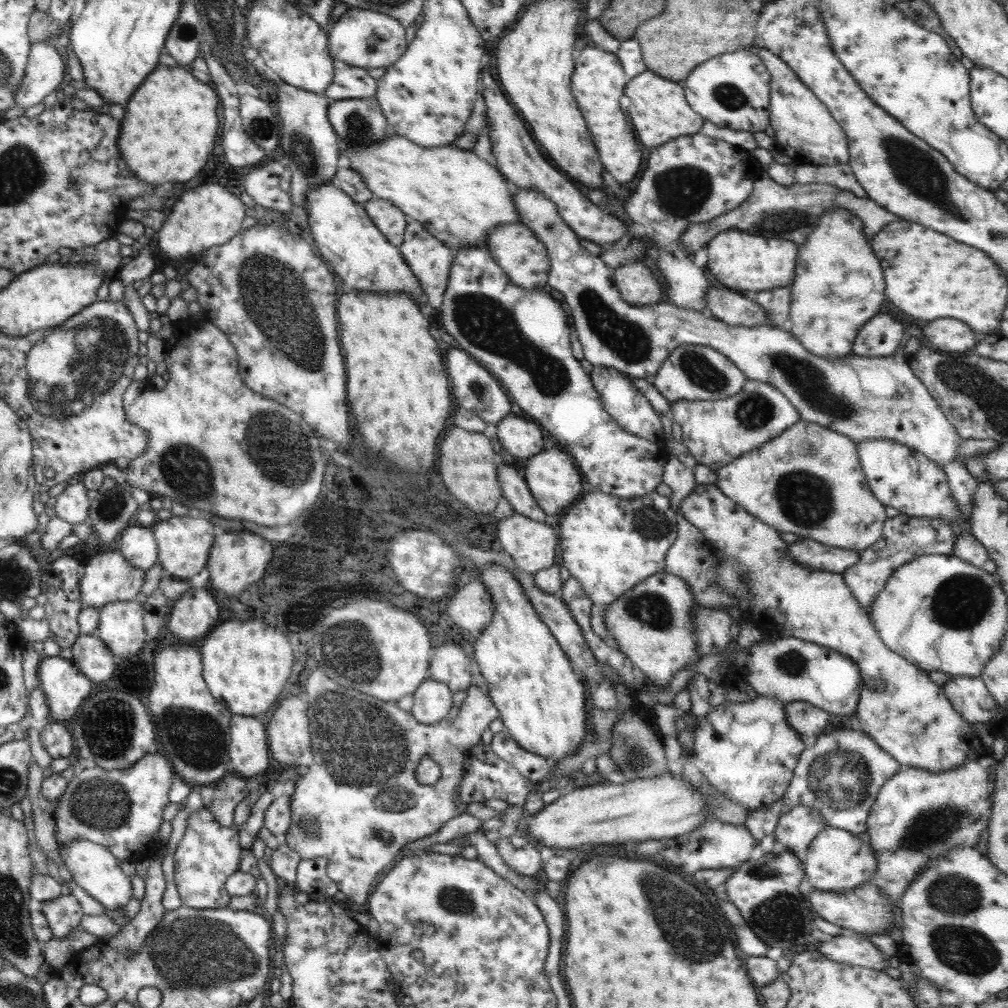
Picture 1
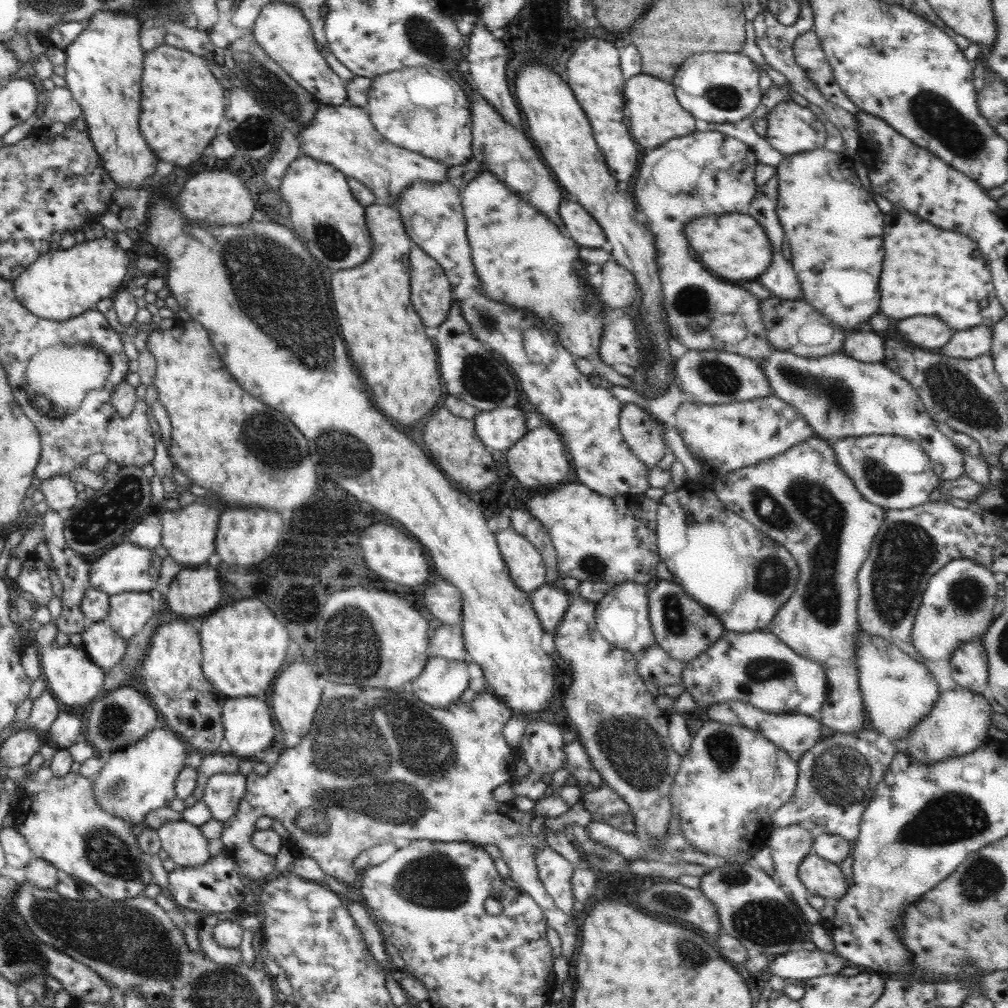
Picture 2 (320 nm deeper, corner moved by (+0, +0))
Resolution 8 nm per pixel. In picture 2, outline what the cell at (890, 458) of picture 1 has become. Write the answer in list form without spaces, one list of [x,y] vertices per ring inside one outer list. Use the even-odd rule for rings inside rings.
[[[871,434],[860,437],[846,437],[831,441],[839,467],[853,480],[856,490],[871,503],[882,508],[904,510],[930,501],[930,494],[940,480],[932,470],[931,458],[921,449],[918,442],[898,436]]]

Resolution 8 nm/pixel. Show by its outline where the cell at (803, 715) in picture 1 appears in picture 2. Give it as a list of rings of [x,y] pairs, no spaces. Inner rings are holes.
[[[729,700],[728,702],[717,702],[706,710],[710,720],[721,722],[722,724],[732,724],[743,726],[748,730],[753,730],[767,738],[772,744],[776,744],[780,750],[786,752],[799,752],[804,754],[810,750],[822,736],[822,724],[812,715],[801,712],[767,713],[758,710],[754,705],[740,700]]]

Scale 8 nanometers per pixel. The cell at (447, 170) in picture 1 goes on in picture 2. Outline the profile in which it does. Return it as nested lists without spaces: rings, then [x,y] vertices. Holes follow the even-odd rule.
[[[350,104],[320,105],[314,118],[299,130],[298,135],[303,154],[315,161],[325,162],[347,178],[366,185],[375,194],[376,202],[382,205],[394,207],[399,194],[410,184],[448,181],[450,168],[386,140],[374,128],[366,109],[362,107]]]

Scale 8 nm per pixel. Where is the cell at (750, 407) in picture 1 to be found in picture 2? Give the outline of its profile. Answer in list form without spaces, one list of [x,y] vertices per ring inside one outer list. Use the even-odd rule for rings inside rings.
[[[773,394],[726,404],[682,402],[676,410],[676,432],[694,456],[703,458],[718,472],[738,470],[774,458],[815,435],[808,421],[791,404]]]

